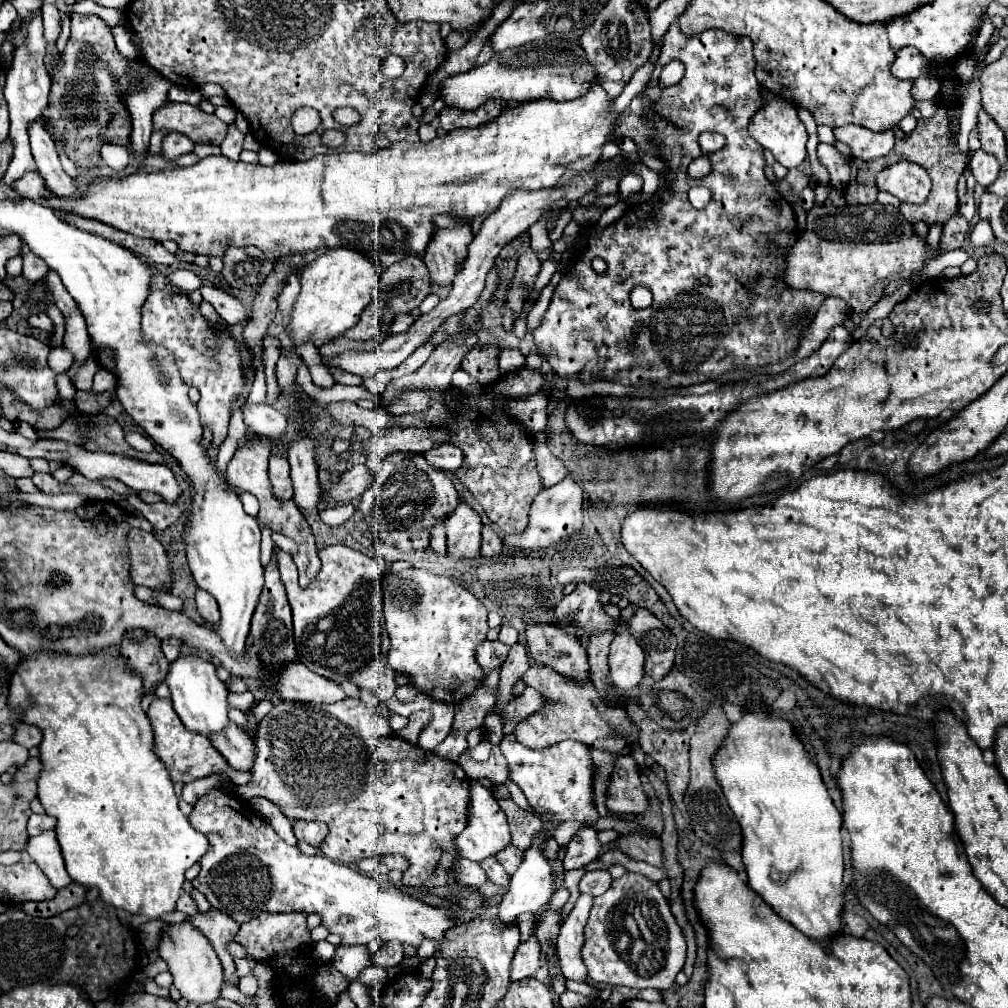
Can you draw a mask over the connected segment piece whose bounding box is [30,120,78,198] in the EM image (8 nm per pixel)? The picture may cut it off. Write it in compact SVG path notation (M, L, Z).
M40 120L30 126L30 146L32 146L32 156L38 164L38 172L44 178L46 186L56 196L62 196L62 198L76 196L78 182L64 172L64 168L58 160L58 152L54 148L52 136L44 130Z

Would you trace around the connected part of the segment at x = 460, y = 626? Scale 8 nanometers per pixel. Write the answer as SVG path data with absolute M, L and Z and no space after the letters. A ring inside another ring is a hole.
M418 568L402 570L398 574L388 572L384 580L382 598L384 598L386 630L390 634L392 644L388 652L388 664L392 670L408 674L422 694L430 696L432 700L442 700L448 704L460 704L476 688L482 686L484 672L478 666L474 652L486 640L488 610L482 606L478 598L474 598L466 588L462 588L454 580Z

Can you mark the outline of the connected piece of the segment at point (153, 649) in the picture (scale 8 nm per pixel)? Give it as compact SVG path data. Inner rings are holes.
M128 632L120 644L120 652L122 656L130 662L128 666L138 672L144 678L144 692L150 690L150 686L164 682L170 662L166 660L166 656L162 654L158 636L154 634L146 634L146 638L142 640L134 640Z

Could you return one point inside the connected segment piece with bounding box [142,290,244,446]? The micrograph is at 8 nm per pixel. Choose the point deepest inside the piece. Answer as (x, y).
(211, 360)

